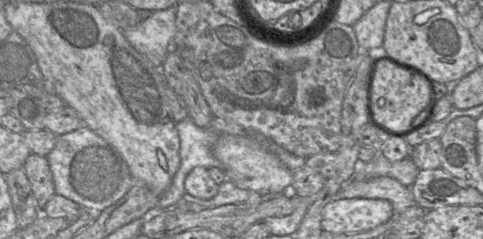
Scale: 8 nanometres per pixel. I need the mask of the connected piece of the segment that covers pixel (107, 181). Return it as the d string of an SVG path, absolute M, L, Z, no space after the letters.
M85 125L67 134L58 135L53 150L46 158L52 172L55 193L79 204L91 215L92 220L136 184L119 153Z

